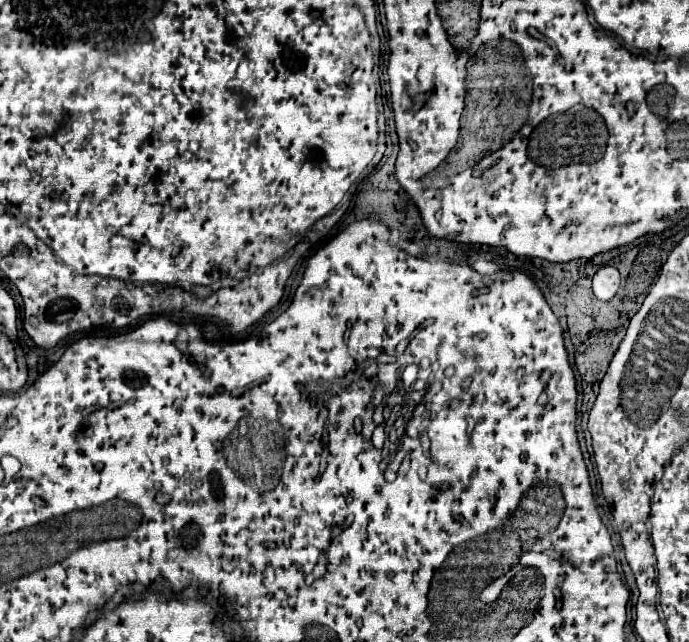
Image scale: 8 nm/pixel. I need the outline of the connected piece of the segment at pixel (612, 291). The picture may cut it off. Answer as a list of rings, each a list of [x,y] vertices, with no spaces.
[[[601,266],[597,270],[597,274],[593,276],[593,294],[603,300],[609,302],[619,290],[619,272],[613,266]]]

